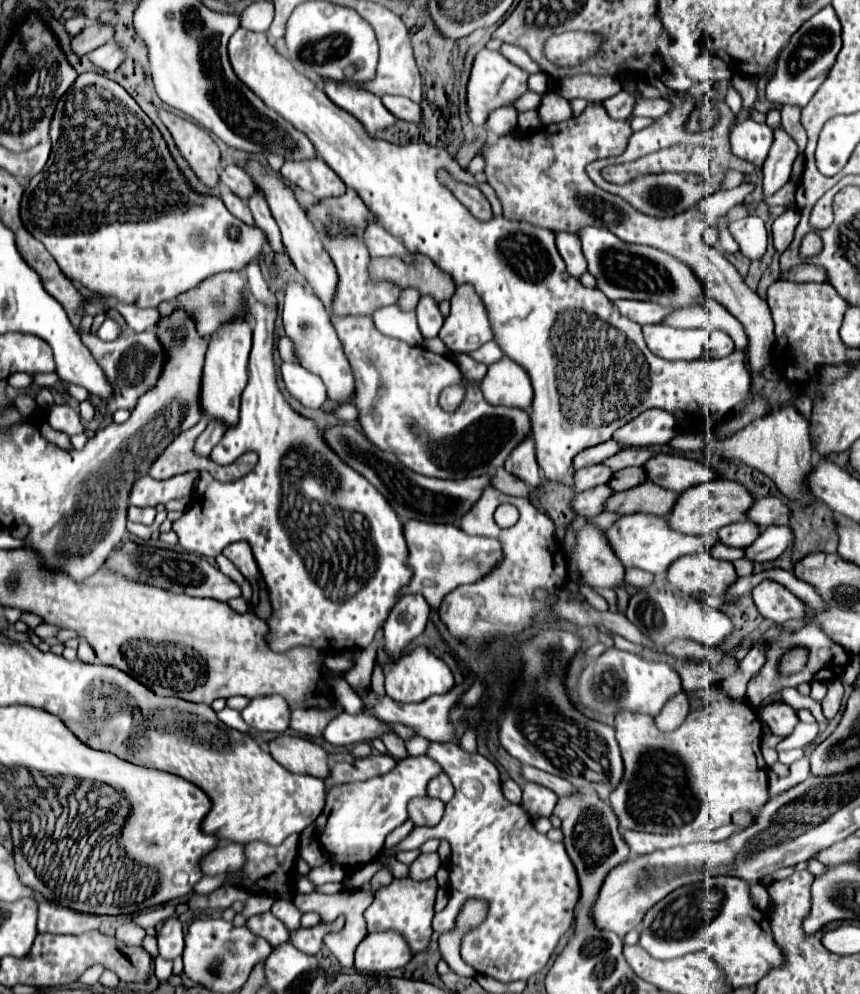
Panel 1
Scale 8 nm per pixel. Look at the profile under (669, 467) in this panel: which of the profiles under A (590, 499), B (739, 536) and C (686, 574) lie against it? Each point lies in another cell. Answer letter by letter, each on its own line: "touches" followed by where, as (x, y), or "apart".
A: apart
B: apart
C: apart

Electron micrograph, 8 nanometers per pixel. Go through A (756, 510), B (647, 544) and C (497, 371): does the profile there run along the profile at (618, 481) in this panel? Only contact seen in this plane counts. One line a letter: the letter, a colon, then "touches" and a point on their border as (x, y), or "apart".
A: apart
B: apart
C: apart

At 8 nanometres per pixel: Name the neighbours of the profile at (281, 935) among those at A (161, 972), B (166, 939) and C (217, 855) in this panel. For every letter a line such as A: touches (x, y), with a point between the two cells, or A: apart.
A: apart
B: apart
C: apart

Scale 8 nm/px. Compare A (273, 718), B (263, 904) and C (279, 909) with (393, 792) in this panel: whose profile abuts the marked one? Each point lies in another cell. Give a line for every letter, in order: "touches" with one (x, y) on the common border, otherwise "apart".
A: apart
B: apart
C: apart

